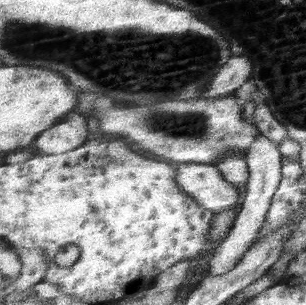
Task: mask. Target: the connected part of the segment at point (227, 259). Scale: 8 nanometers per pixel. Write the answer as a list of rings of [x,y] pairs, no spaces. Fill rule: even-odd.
[[[263,134],[259,137],[251,151],[246,155],[248,157],[251,177],[249,187],[246,190],[246,197],[242,211],[239,213],[233,231],[225,240],[225,243],[217,250],[212,261],[212,271],[209,276],[220,276],[233,271],[239,262],[246,256],[246,253],[253,247],[255,239],[258,239],[263,226],[267,223],[268,215],[272,209],[274,197],[280,188],[284,178],[284,156],[281,153],[280,145],[277,145],[273,139],[269,139]]]

